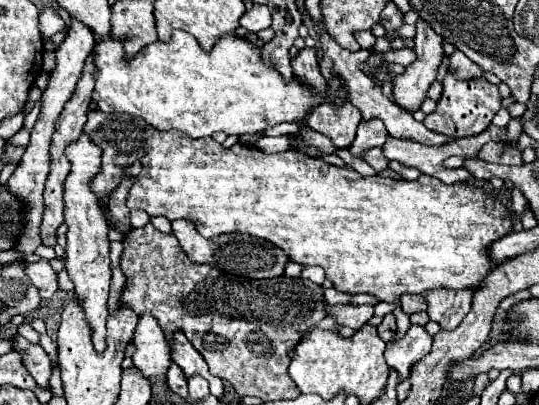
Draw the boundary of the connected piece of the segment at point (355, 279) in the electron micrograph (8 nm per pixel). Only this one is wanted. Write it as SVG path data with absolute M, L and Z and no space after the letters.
M89 111L83 131L103 149L103 167L91 185L103 203L121 183L123 171L131 159L137 159L141 161L143 171L129 191L129 209L143 209L151 217L163 215L171 221L191 219L197 225L197 231L207 239L221 233L249 233L267 239L281 247L291 261L323 267L327 279L335 283L335 289L353 295L371 293L381 301L395 303L395 339L401 339L409 329L409 315L405 315L399 305L403 293L425 293L425 285L479 289L485 275L495 267L489 257L489 245L509 235L513 229L511 211L497 195L469 183L445 185L427 175L421 175L417 181L395 181L381 175L361 177L351 167L335 167L297 151L265 155L259 149L241 143L223 149L211 137L191 139L181 131L155 131L151 125L143 123L143 119L107 115L103 111Z

